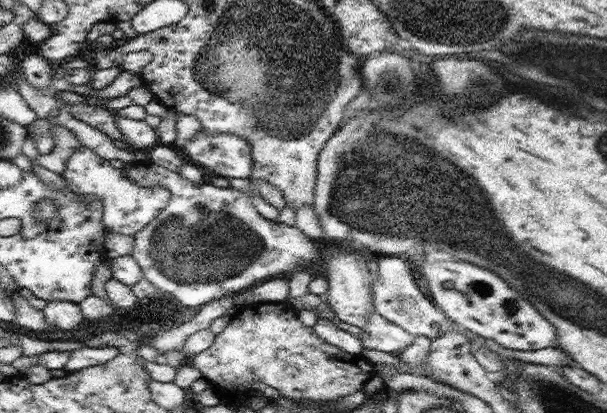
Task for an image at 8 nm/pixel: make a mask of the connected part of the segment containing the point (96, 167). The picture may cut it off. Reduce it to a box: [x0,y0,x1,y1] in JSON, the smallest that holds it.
[61,146,171,236]

